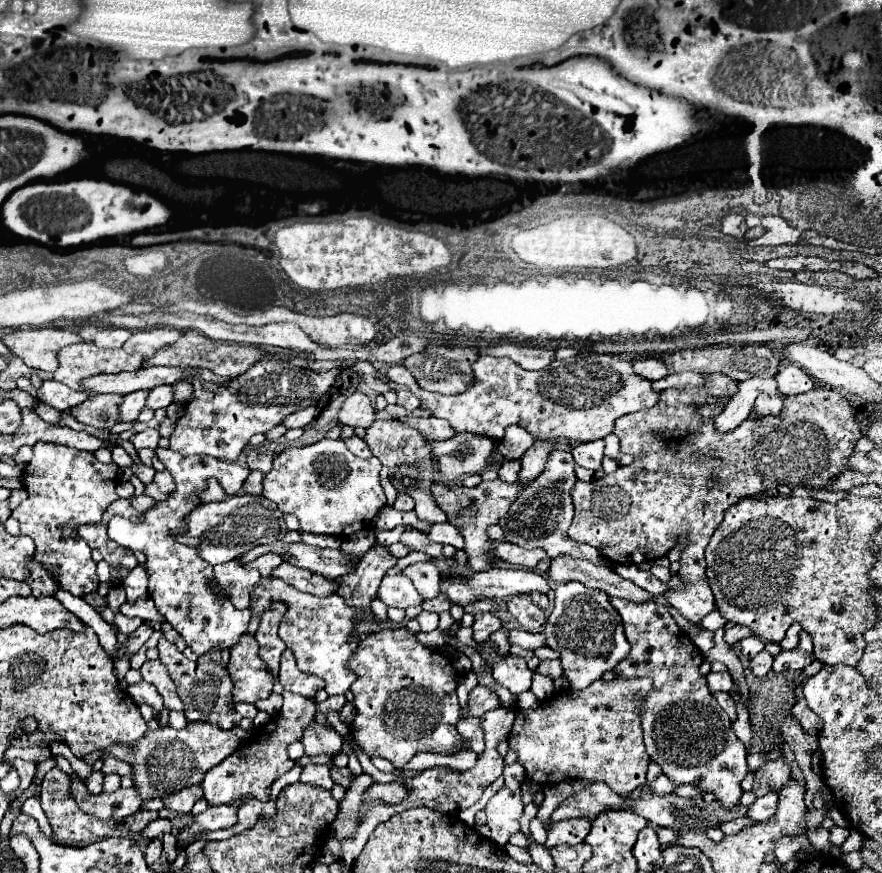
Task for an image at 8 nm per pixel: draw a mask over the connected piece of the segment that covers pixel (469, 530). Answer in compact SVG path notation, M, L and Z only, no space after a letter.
M500 479L490 481L490 483L482 481L474 489L448 487L448 489L444 489L444 493L442 493L442 485L432 485L432 495L434 495L434 501L436 501L438 509L442 509L446 513L448 521L452 525L456 525L466 539L464 551L468 553L468 563L474 571L492 569L490 561L494 561L494 555L492 555L492 545L494 543L486 537L486 529L488 529L488 525L496 523L508 511L512 501L516 501L520 489L524 489L524 485L520 485L518 481L516 483L506 483L506 481L500 481Z

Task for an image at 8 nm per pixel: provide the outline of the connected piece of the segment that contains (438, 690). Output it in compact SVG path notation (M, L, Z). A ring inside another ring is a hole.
M408 629L398 631L380 631L364 637L348 661L348 669L356 673L356 681L352 683L356 717L350 725L356 745L368 753L368 757L384 757L392 761L396 769L404 767L416 753L432 751L432 753L456 753L462 737L456 731L456 723L460 719L460 705L456 697L456 685L460 681L460 673L454 669L452 661L432 647L424 647L418 639L408 633Z

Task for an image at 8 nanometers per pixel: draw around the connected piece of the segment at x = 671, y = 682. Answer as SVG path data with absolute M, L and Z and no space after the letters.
M612 599L612 605L622 617L624 625L624 635L628 637L630 643L630 655L616 667L620 671L620 677L634 679L634 677L650 677L654 681L654 687L648 695L648 701L644 703L642 709L642 729L644 729L644 745L648 749L648 755L654 763L658 763L668 779L678 785L698 785L702 791L712 793L716 801L732 809L740 803L742 789L740 781L744 779L748 767L746 767L746 747L740 743L740 739L732 731L732 721L724 713L724 709L716 703L712 697L706 677L698 673L698 667L702 665L704 657L700 649L690 641L690 637L680 631L674 623L674 619L668 613L668 607L658 601L648 601L648 603L632 603L624 599Z

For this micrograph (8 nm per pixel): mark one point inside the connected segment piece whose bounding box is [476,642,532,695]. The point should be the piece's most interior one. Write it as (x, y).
(508, 670)

